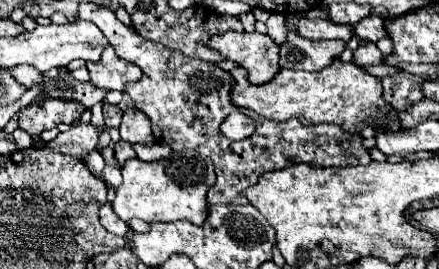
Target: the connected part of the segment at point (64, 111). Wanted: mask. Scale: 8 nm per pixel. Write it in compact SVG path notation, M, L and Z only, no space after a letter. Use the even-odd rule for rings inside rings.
M45 100L39 106L31 106L21 112L19 126L29 134L41 134L43 130L57 128L59 124L73 124L81 118L85 106L71 100Z

